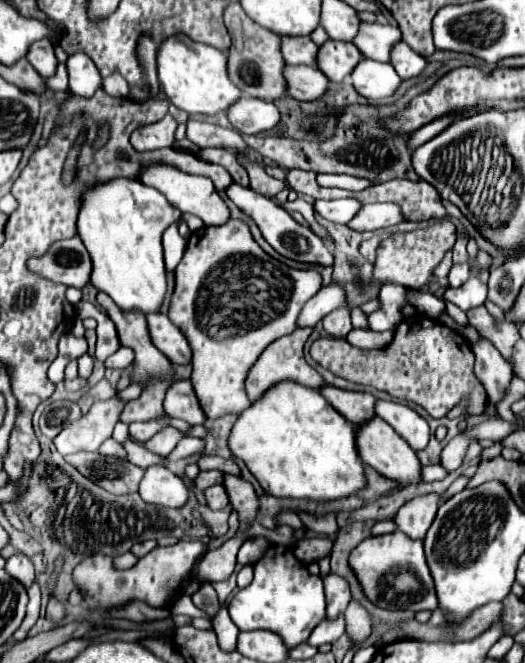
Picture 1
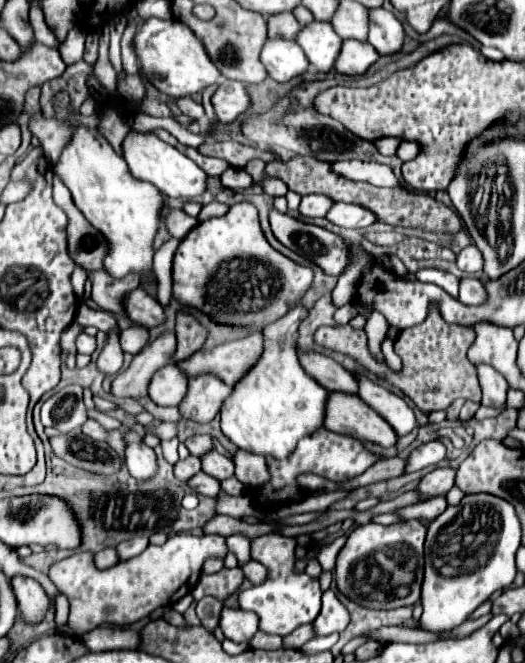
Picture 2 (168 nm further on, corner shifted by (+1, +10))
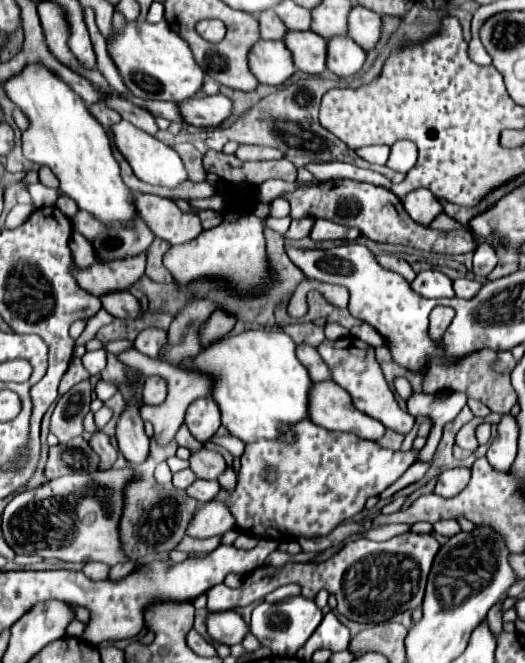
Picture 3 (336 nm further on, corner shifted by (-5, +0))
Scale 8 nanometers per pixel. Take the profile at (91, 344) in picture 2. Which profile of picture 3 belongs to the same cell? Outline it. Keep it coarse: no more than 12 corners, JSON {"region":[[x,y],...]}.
{"region":[[105,350],[87,352],[83,366],[89,374],[105,368]]}

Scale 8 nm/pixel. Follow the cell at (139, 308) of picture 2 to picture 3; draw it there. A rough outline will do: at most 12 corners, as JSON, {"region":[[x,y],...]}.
{"region":[[131,292],[107,294],[101,304],[115,318],[141,318]]}

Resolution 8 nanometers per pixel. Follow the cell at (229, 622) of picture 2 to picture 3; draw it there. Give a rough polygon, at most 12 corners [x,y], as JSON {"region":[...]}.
{"region":[[237,612],[207,614],[207,630],[219,644],[243,642],[249,626]]}

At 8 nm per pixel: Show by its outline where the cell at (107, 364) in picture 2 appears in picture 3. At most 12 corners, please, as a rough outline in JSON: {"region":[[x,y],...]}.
{"region":[[99,380],[95,394],[99,400],[109,400],[117,392],[115,382]]}

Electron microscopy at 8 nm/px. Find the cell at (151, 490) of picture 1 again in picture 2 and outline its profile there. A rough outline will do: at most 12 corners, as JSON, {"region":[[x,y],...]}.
{"region":[[125,432],[125,462],[137,480],[157,472],[155,452]]}

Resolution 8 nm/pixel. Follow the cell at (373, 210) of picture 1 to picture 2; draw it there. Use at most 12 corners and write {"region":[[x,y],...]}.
{"region":[[333,204],[325,218],[343,228],[367,228],[375,214],[357,204]]}

